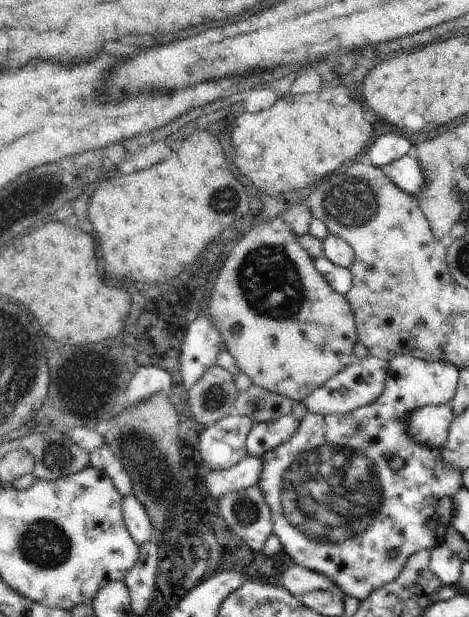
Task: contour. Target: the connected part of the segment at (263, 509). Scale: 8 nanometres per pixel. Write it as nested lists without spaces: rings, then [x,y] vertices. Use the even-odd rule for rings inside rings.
[[[259,483],[223,495],[219,499],[219,515],[227,523],[229,531],[235,531],[253,553],[261,551],[273,533],[271,509]]]

